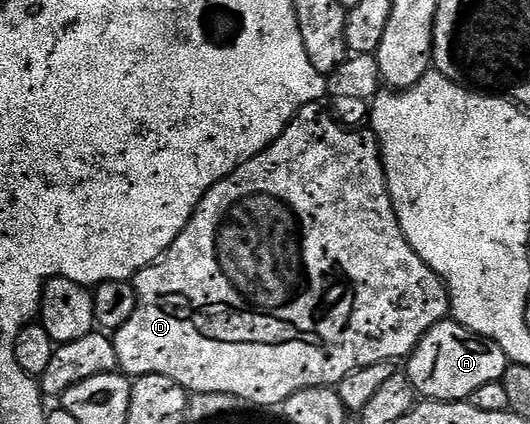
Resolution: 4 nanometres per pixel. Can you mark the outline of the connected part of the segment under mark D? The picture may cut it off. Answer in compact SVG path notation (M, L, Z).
M311 102L308 106L303 106L297 112L296 117L292 119L292 123L280 133L279 138L272 145L268 146L258 156L254 156L246 164L242 164L230 177L224 178L218 184L214 184L214 188L210 188L210 192L206 192L206 196L200 201L198 208L192 214L192 219L188 221L186 228L182 228L182 232L176 237L174 244L166 251L163 258L153 262L145 270L136 273L134 285L136 295L138 295L138 304L134 308L134 316L130 316L130 320L126 320L126 324L122 324L122 328L115 331L114 334L116 351L118 352L118 367L129 378L135 380L151 374L154 376L170 376L170 380L182 384L182 388L192 394L226 392L251 402L253 407L256 408L260 408L260 406L279 407L287 398L294 396L294 392L299 390L314 388L315 386L331 386L334 388L342 379L350 376L350 372L354 372L358 368L366 368L370 364L382 364L383 362L396 362L397 360L407 359L408 355L414 352L417 344L426 336L426 332L430 332L430 328L434 328L439 322L443 322L449 317L448 289L444 286L444 281L424 263L422 256L418 256L418 252L414 252L414 248L410 248L410 244L398 224L398 216L394 212L394 204L390 200L390 192L384 175L384 159L381 147L376 147L376 142L370 135L358 134L362 132L353 132L351 129L345 128L327 109L324 111L322 107L323 105L320 102Z

